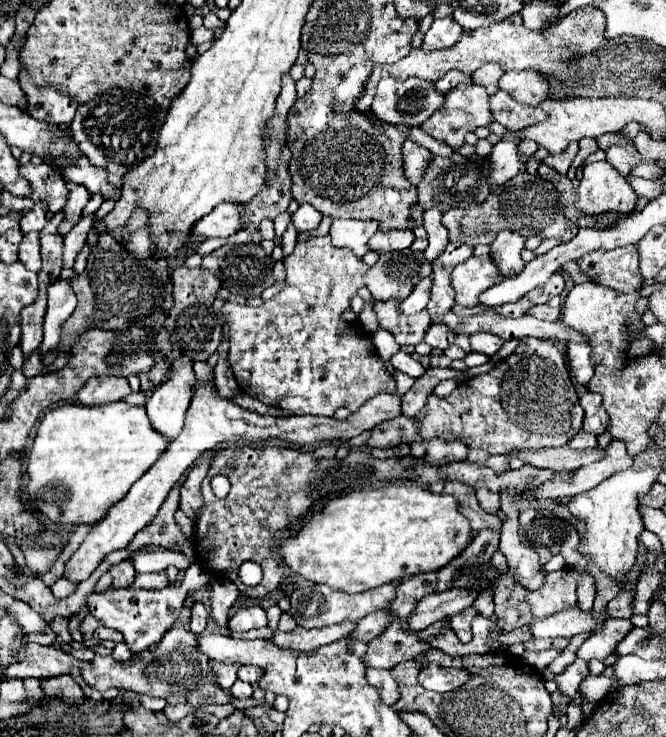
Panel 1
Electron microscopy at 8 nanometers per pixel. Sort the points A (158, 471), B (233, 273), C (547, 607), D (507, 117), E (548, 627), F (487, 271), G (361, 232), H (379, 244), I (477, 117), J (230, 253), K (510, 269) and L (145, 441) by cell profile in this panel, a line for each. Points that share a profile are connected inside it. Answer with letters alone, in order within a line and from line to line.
A
B J
C
D
E
F
G
H
I
K
L

